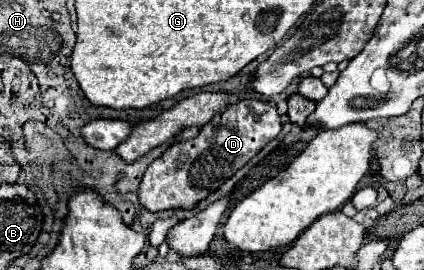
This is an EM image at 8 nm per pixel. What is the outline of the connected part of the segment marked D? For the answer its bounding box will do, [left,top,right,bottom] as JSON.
[138,100,282,212]

